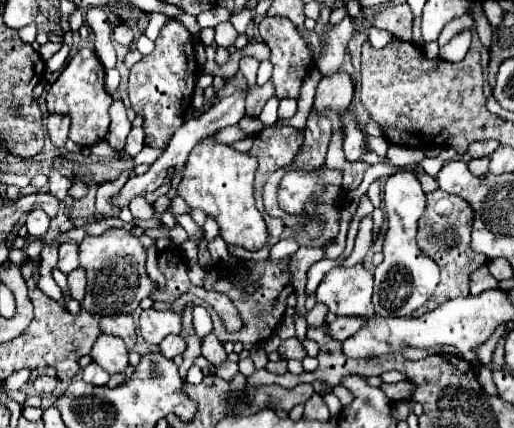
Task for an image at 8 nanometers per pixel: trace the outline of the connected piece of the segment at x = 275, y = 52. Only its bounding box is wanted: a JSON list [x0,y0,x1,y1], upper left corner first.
[258,16,314,100]

